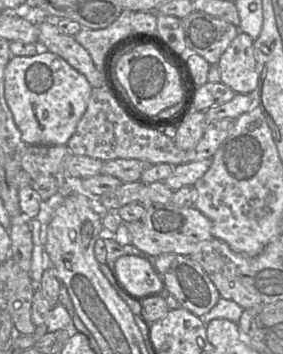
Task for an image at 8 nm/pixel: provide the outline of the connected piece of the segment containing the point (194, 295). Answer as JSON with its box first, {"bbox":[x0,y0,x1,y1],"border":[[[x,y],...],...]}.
{"bbox":[153,253,220,317],"border":[[[163,253],[153,258],[155,270],[181,308],[202,317],[216,305],[220,299],[216,286],[190,256]]]}

